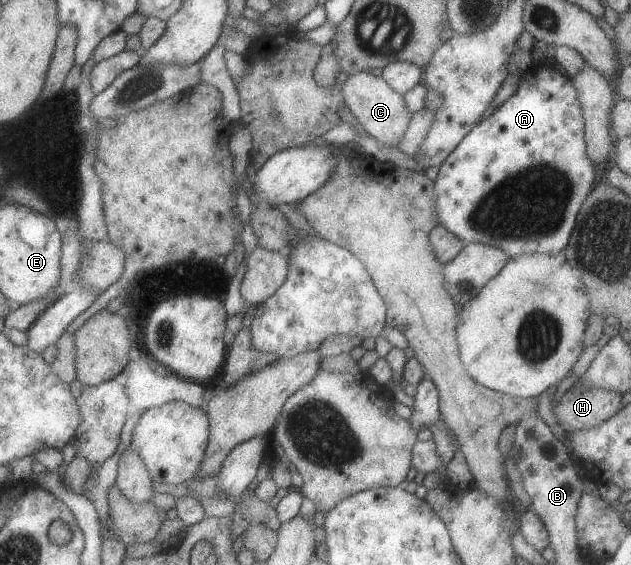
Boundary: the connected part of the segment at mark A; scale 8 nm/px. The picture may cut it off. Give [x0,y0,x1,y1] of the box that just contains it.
[434,59,595,258]

